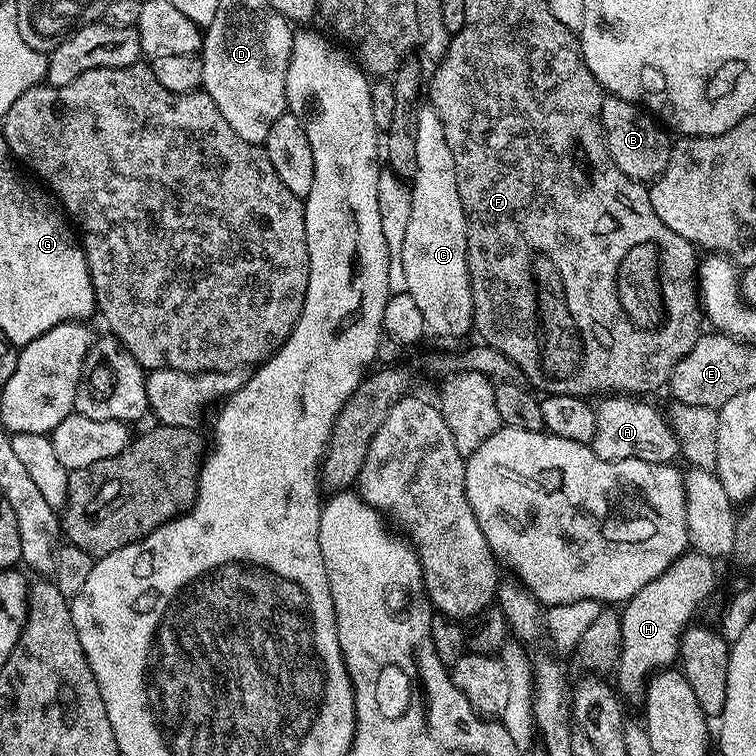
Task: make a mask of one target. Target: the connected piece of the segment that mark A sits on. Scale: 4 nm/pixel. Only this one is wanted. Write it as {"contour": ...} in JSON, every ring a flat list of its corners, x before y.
{"contour":[[608,394,601,400,604,401,602,401,601,404,597,403,595,405,596,425,594,426,594,438,590,445,592,452,598,454,598,458,602,458,603,460,641,460,642,462,654,462,655,464,671,464,677,459,675,456,679,457,681,455,680,442,676,439,676,431,672,428,667,415,665,415,663,411,659,412,654,405,647,404,647,402,644,401,647,399,637,398,632,394]]}

